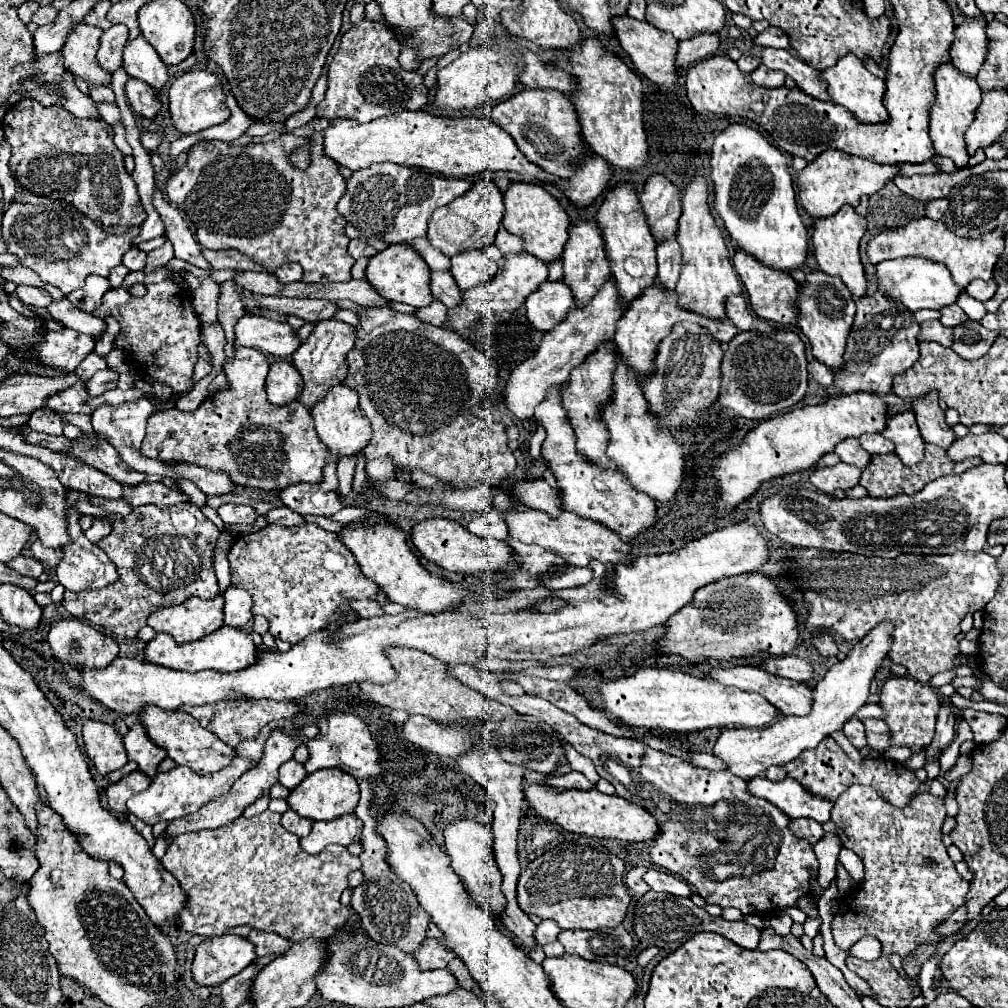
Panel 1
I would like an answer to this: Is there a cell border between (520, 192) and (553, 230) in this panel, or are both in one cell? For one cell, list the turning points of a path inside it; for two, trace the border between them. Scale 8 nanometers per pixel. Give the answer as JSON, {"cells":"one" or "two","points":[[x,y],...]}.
{"cells":"one","points":[[537,219]]}

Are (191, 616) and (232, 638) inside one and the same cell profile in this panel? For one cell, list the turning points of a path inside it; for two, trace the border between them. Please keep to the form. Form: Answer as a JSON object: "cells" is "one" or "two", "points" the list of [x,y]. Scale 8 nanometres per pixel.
{"cells":"two","points":[[184,644],[207,637],[210,633],[214,633],[216,629],[220,629],[223,624]]}

